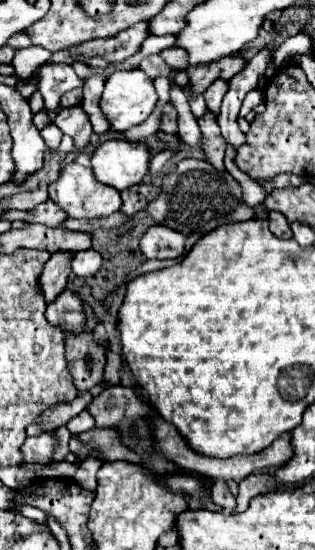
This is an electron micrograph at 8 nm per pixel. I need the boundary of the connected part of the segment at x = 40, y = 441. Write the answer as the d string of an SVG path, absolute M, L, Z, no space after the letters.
M37 435L37 437L29 437L23 443L23 463L37 463L37 465L47 465L51 463L51 455L55 449L55 439L53 435Z

